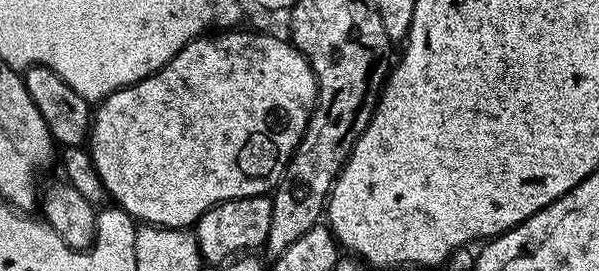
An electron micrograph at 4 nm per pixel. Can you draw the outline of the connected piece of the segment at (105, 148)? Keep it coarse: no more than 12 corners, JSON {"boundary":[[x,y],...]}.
{"boundary":[[222,29],[97,104],[90,157],[139,224],[273,192],[318,79]]}

